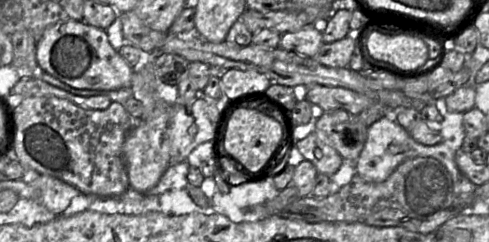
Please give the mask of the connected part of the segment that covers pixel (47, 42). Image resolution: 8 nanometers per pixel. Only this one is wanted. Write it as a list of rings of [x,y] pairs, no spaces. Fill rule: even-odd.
[[[65,20],[65,21],[58,21],[57,23],[48,26],[41,36],[38,38],[36,44],[36,57],[38,65],[43,69],[43,71],[49,73],[53,77],[57,78],[58,80],[66,83],[74,88],[77,89],[89,89],[89,90],[118,90],[122,88],[131,87],[132,77],[134,74],[134,69],[130,66],[118,53],[118,46],[121,45],[120,38],[117,36],[117,33],[108,32],[108,30],[100,29],[94,26],[91,26],[85,23],[83,20]]]

